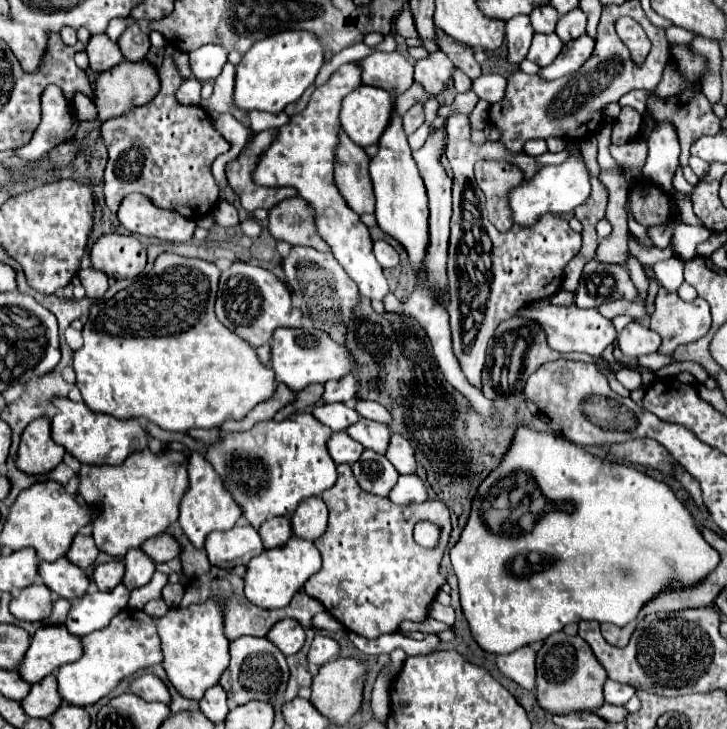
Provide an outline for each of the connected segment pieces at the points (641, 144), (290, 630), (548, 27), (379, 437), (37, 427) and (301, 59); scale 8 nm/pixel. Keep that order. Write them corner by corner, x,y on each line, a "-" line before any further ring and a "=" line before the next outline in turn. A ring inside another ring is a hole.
641,139
626,143
624,145
611,144
609,149
612,157
624,170
642,170
648,153
647,144
=
284,619
270,629
266,639
272,641
284,655
294,655
302,649
304,639
306,639
306,631
302,629
302,625
298,625
298,621
=
542,5
530,13
530,21
536,33
554,33
558,17
560,15
552,5
=
360,419
354,425
350,425
346,429
346,433
356,439
358,443
362,443
366,449
372,449
380,455
386,453
388,441
390,441
390,431
384,423
376,423
376,421
368,421
368,419
=
38,417
22,433
16,467
26,475
44,475
62,461
64,453
50,437
50,419
=
282,31
270,35
250,51
244,53
242,61
236,67
236,85
232,103
242,111
268,111
280,113
288,103
294,103
302,93
314,83
320,67
324,63
324,47
310,33

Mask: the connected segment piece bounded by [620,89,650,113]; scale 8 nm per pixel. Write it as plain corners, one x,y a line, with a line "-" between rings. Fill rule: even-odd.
640,89
640,91
630,91
630,93
626,93
622,99
620,99
620,105
630,105
630,107
634,107
638,113
644,113
646,111
646,97
648,97
650,93
648,91
644,91
644,89

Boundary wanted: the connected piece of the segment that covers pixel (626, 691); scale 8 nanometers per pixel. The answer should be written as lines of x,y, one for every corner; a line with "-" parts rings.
618,681
604,683
604,701
610,705
624,705
636,691
628,685
618,685

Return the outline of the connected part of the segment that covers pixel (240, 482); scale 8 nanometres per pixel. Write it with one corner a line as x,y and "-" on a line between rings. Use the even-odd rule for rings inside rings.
292,413
280,423
262,421
250,431
228,433
212,443
204,457
240,505
246,521
260,529
266,519
290,517
300,501
318,497
336,483
336,463
326,449
330,435
330,429
318,423
312,413

